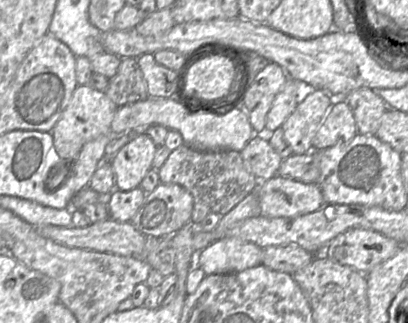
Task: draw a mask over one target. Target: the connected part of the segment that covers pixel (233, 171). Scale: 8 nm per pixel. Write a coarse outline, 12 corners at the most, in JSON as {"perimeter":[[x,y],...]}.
{"perimeter":[[185,143],[158,170],[193,196],[191,222],[258,186],[241,152]]}

